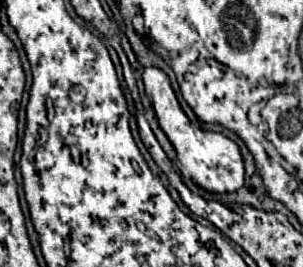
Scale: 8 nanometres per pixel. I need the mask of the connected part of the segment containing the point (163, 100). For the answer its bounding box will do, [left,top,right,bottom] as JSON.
[143,67,245,193]

